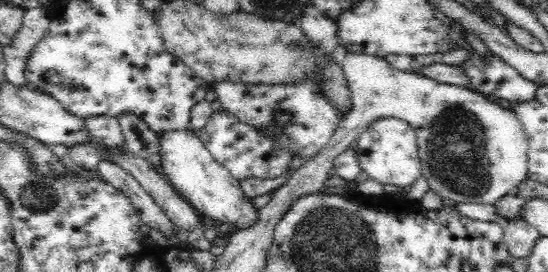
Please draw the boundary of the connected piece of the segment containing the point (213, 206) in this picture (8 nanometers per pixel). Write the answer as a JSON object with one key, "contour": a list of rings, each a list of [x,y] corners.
{"contour":[[[172,130],[158,134],[160,141],[161,174],[174,190],[188,201],[203,219],[230,224],[235,231],[242,231],[257,224],[258,209],[252,199],[244,195],[239,180],[230,175],[211,155],[192,130]]]}

